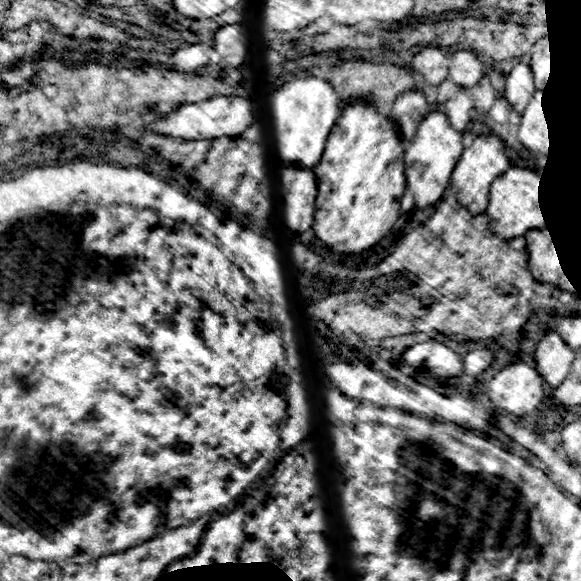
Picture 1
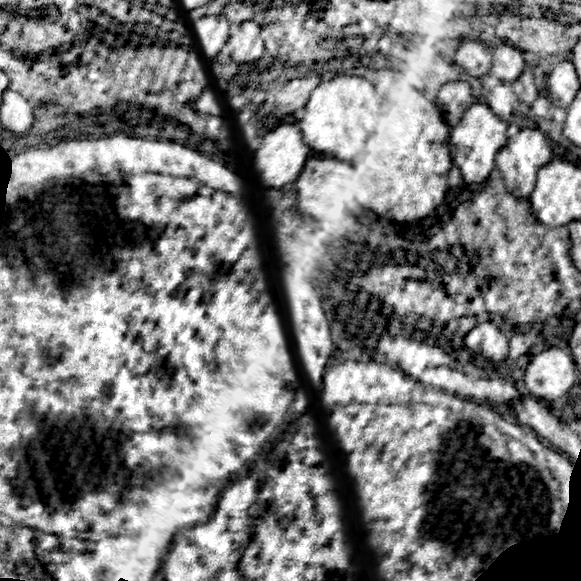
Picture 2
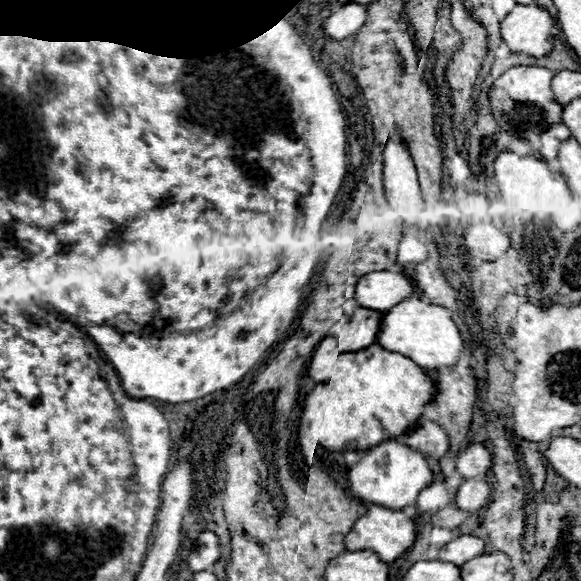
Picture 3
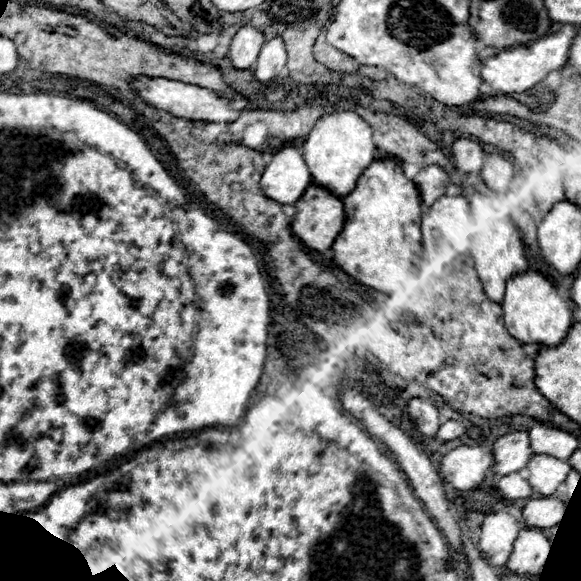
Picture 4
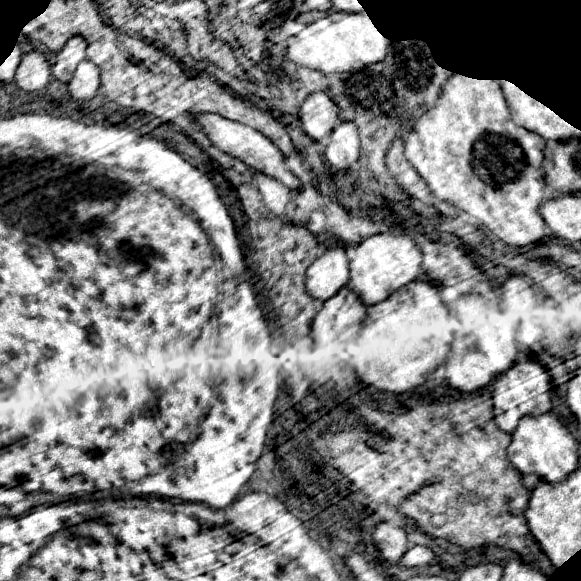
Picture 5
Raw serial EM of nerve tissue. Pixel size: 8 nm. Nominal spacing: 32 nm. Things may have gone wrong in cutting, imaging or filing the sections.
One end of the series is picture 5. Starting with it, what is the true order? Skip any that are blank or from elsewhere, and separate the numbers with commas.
5, 4, 3, 1, 2

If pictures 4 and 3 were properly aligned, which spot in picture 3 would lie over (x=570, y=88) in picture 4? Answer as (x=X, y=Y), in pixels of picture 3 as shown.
(x=577, y=510)

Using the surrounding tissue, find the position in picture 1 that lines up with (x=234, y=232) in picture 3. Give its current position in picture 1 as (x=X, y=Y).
(x=191, y=297)

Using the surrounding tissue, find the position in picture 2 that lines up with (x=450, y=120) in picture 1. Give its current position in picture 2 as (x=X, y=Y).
(x=493, y=113)

